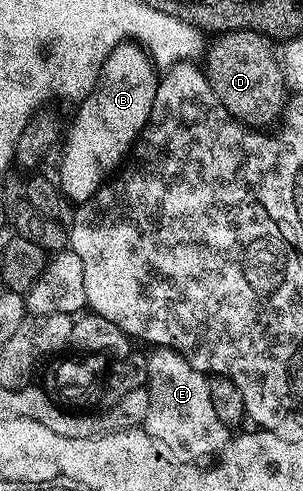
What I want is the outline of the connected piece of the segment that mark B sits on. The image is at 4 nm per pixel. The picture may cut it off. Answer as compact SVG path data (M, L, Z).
M124 42L112 52L103 64L98 84L78 105L75 122L65 134L67 146L63 150L57 183L68 200L87 200L128 159L153 110L159 79L151 57L137 44Z

